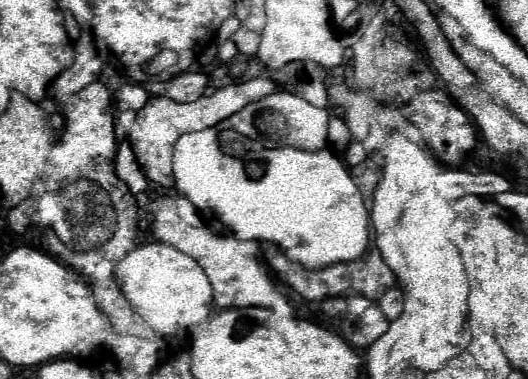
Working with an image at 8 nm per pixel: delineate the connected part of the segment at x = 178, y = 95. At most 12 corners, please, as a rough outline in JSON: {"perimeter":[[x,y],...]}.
{"perimeter":[[182,72],[172,80],[146,82],[152,94],[176,102],[202,96],[206,76]]}

